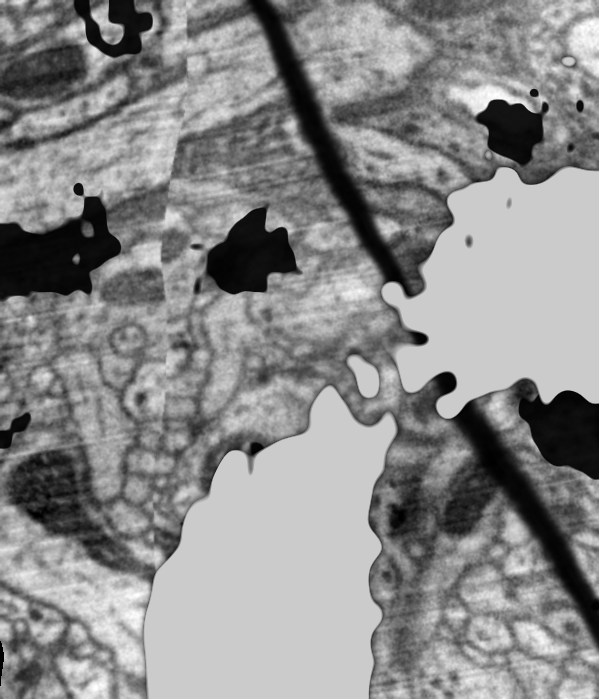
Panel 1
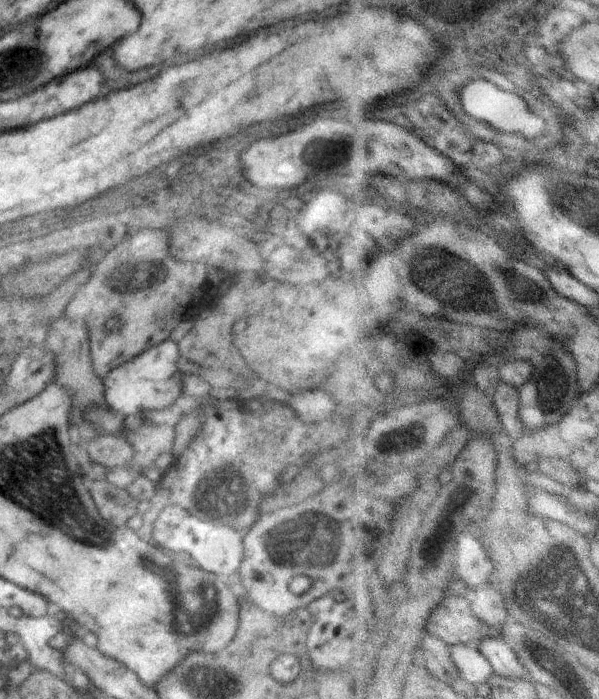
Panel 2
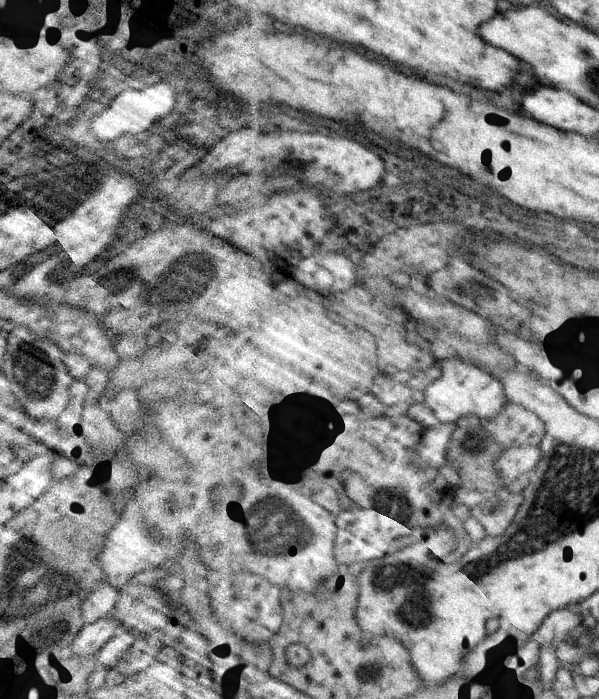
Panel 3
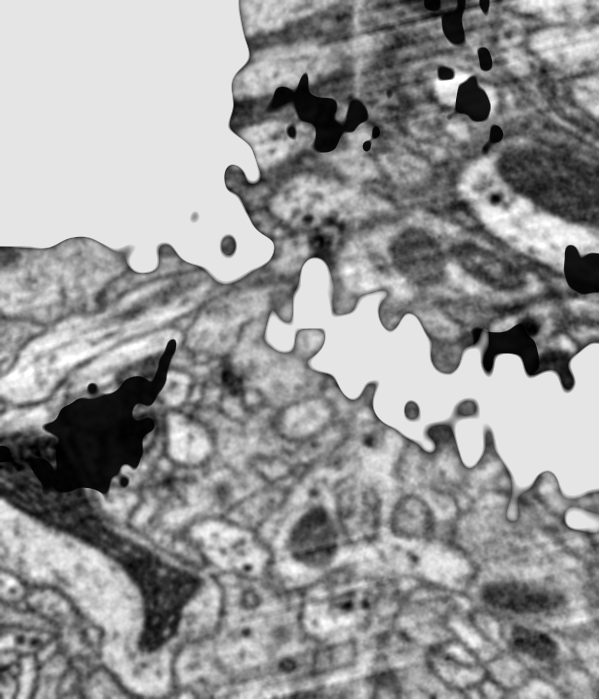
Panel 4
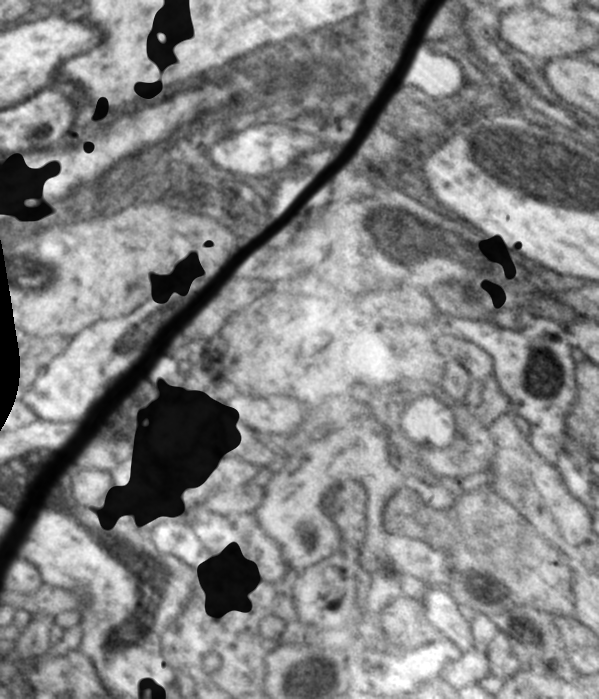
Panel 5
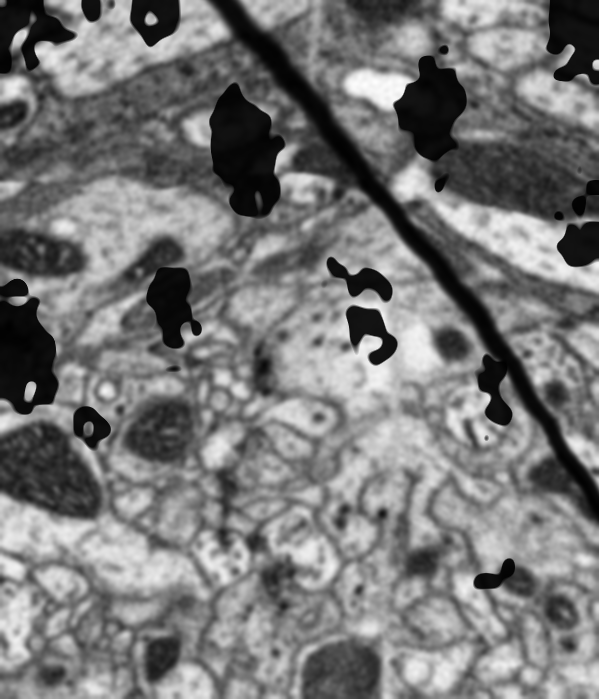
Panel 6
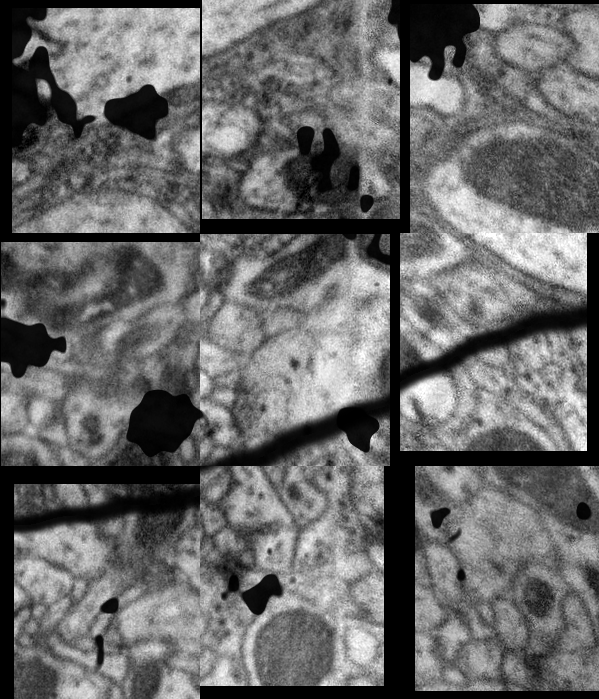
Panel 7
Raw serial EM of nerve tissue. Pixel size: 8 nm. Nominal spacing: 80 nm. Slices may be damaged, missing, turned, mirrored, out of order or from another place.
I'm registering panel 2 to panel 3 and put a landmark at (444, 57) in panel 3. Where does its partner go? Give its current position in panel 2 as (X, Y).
(168, 45)

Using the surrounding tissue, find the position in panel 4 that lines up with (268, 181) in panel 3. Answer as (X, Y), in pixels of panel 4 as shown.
(344, 169)

